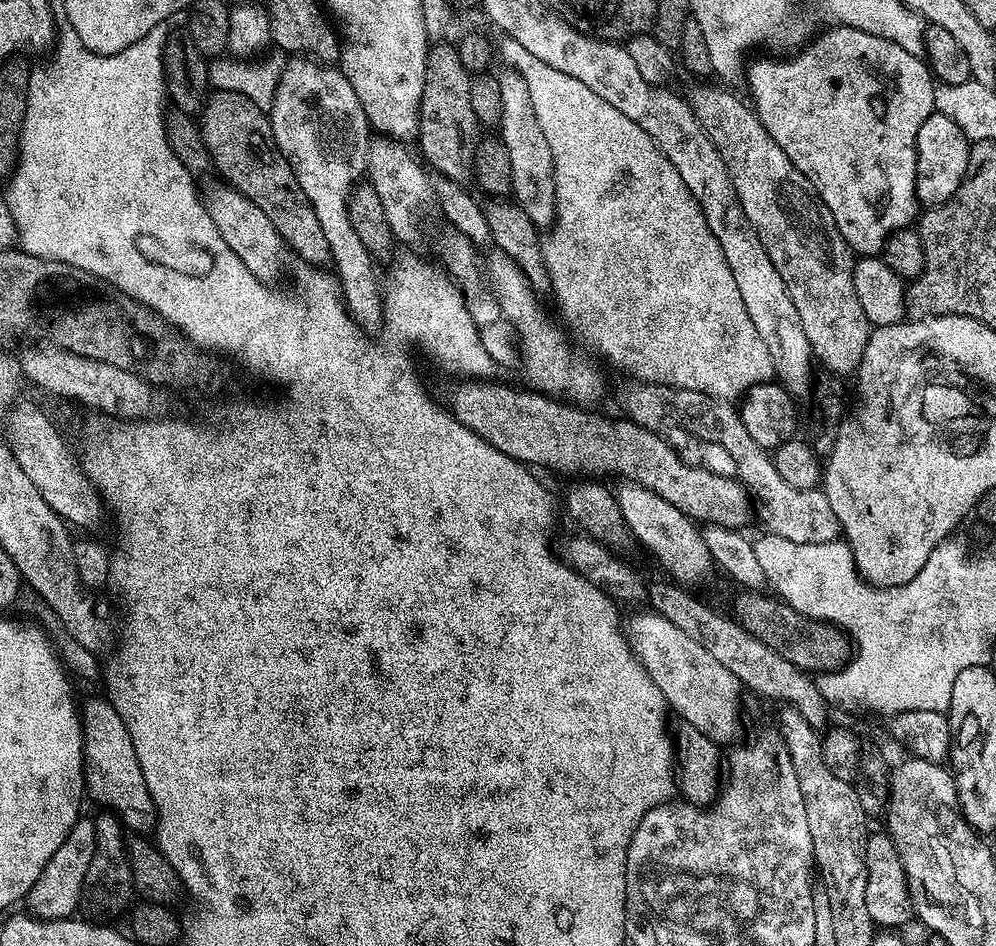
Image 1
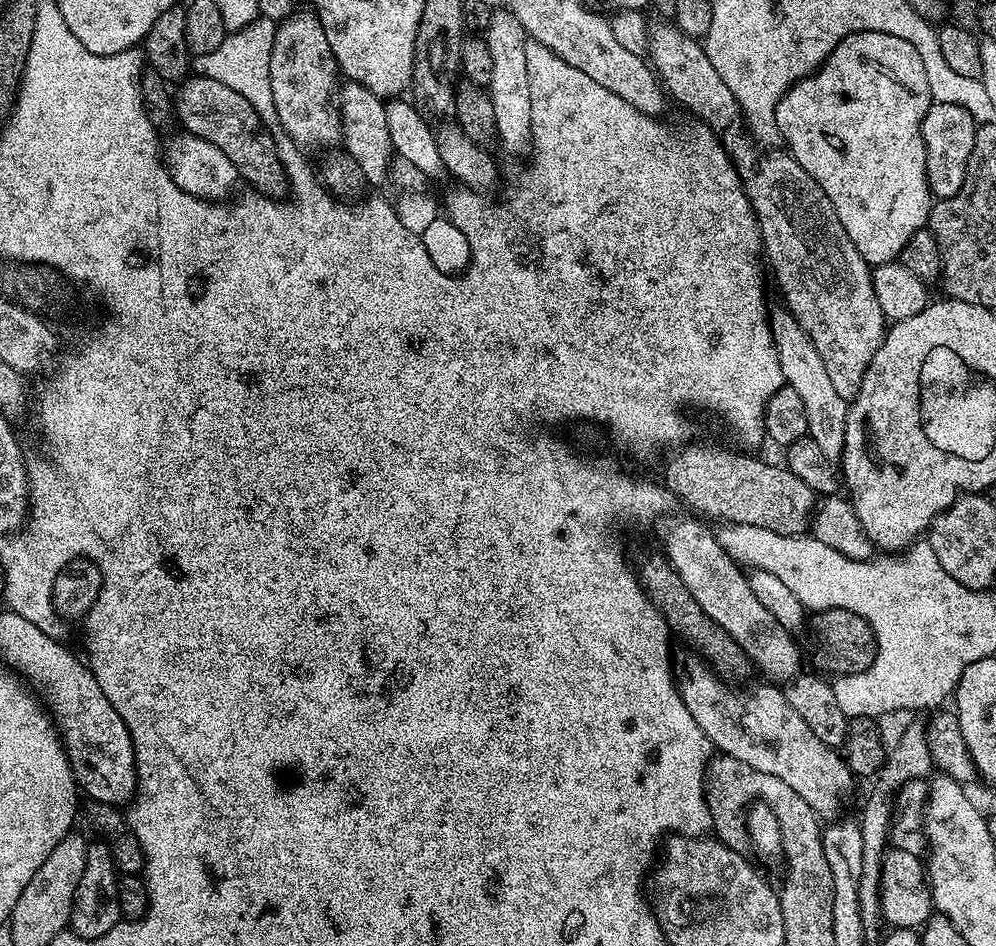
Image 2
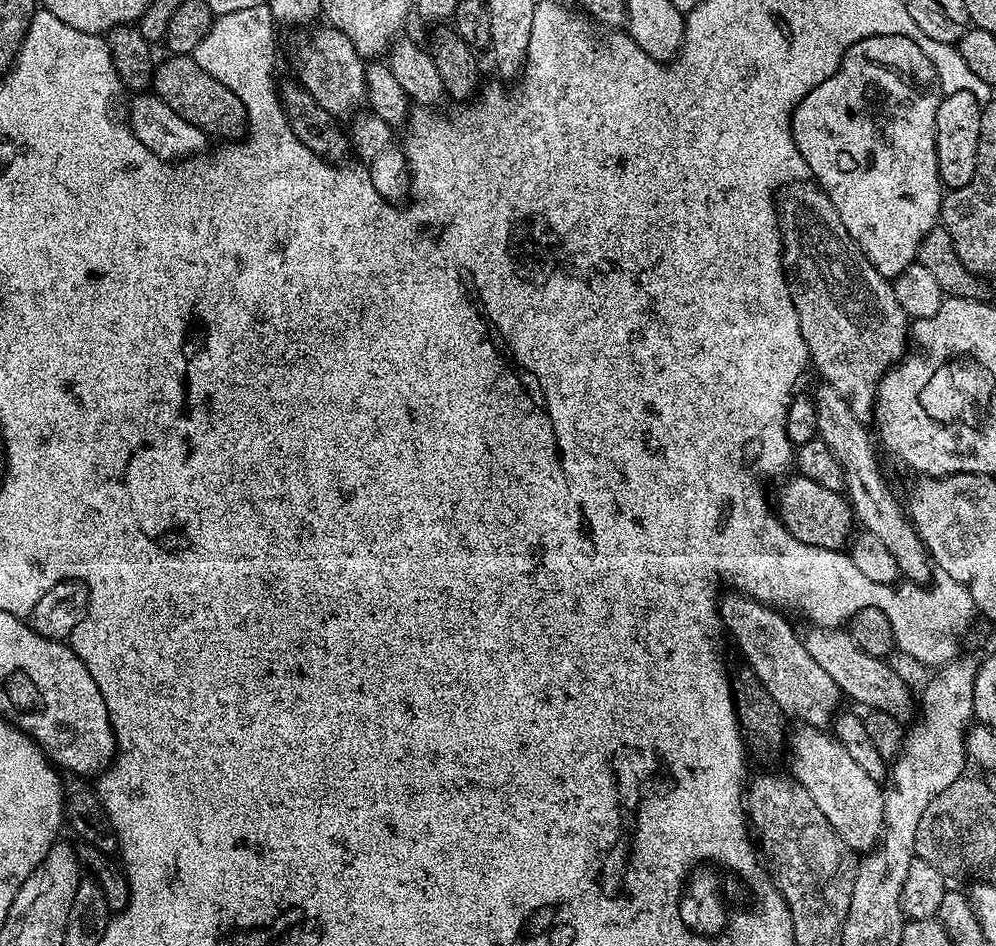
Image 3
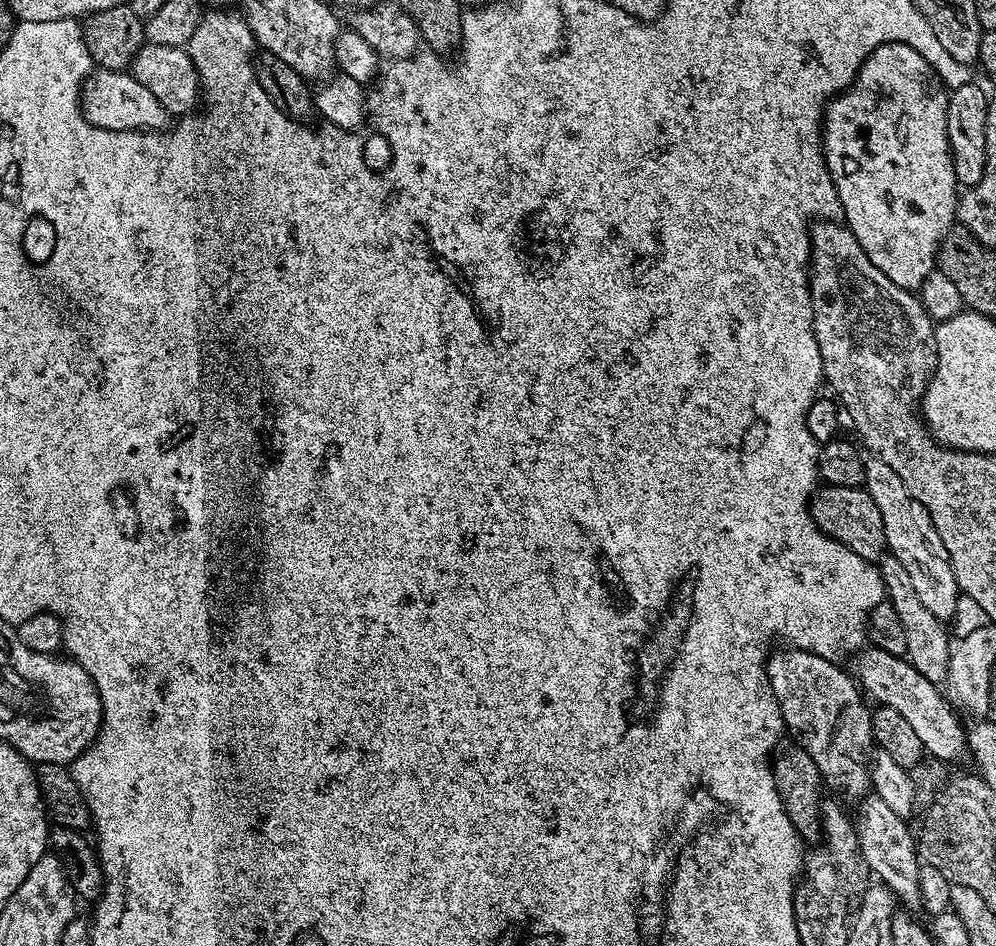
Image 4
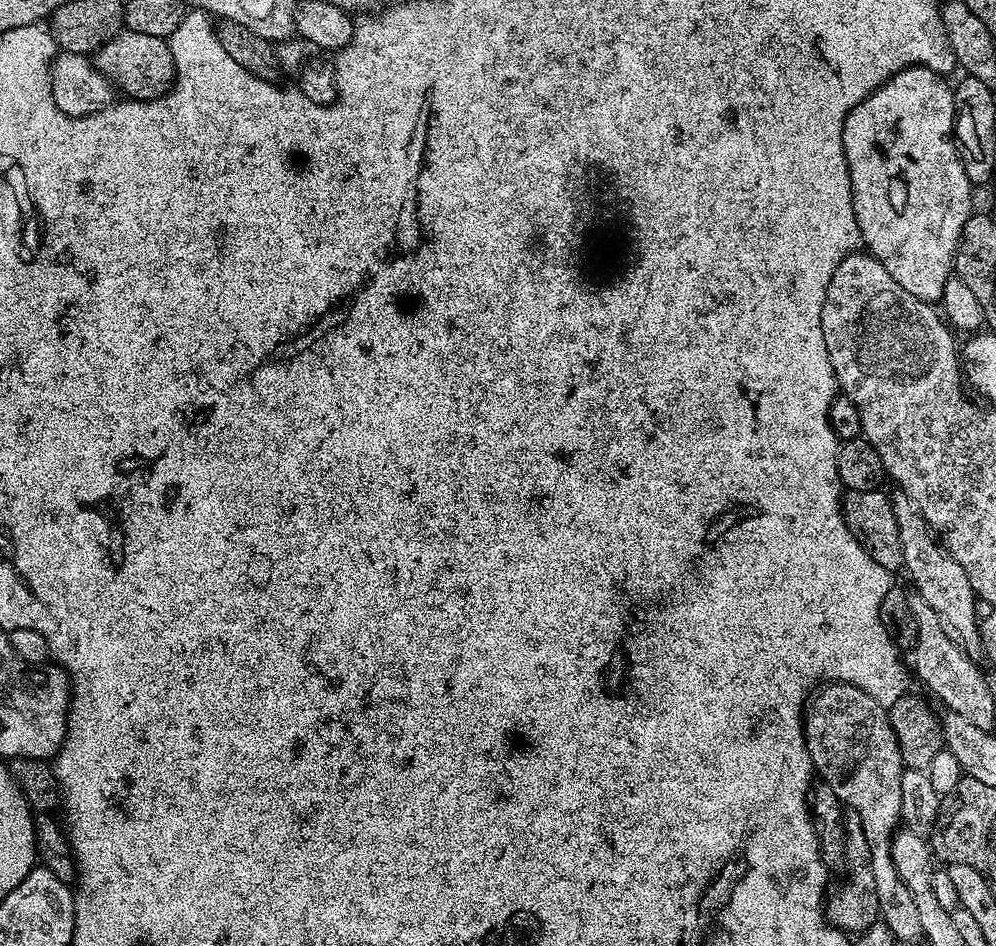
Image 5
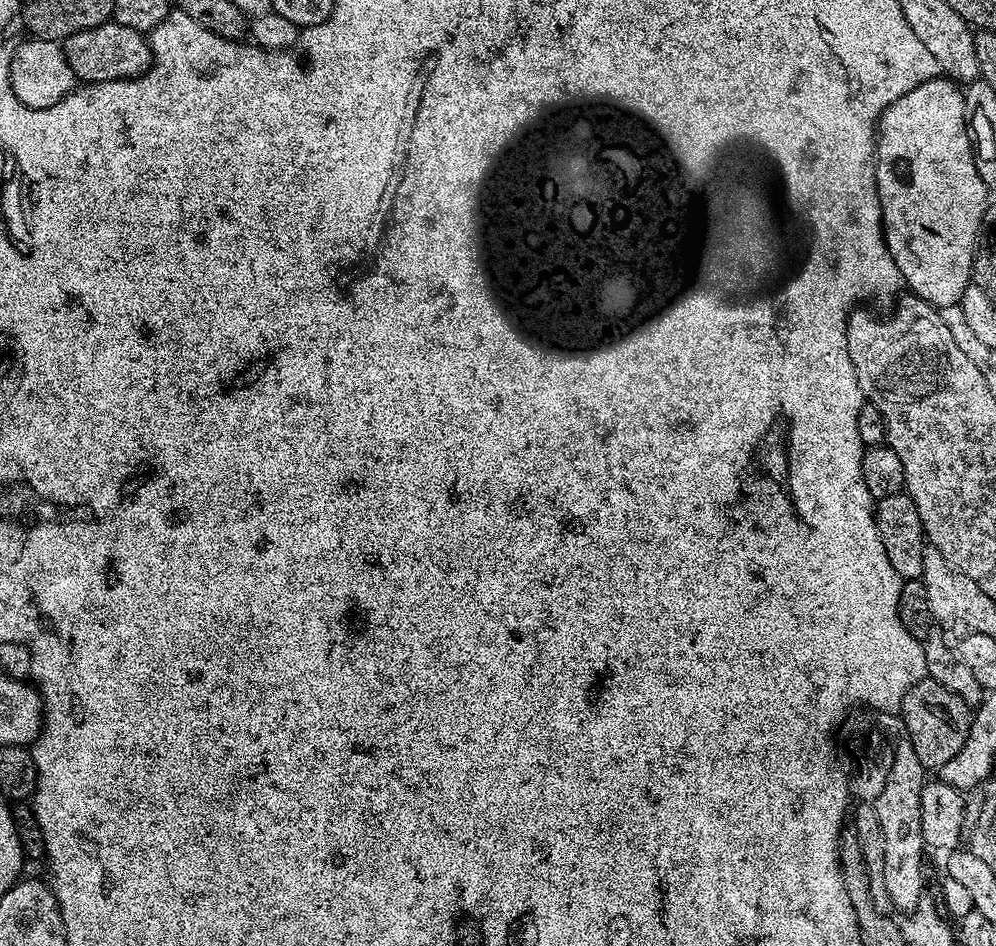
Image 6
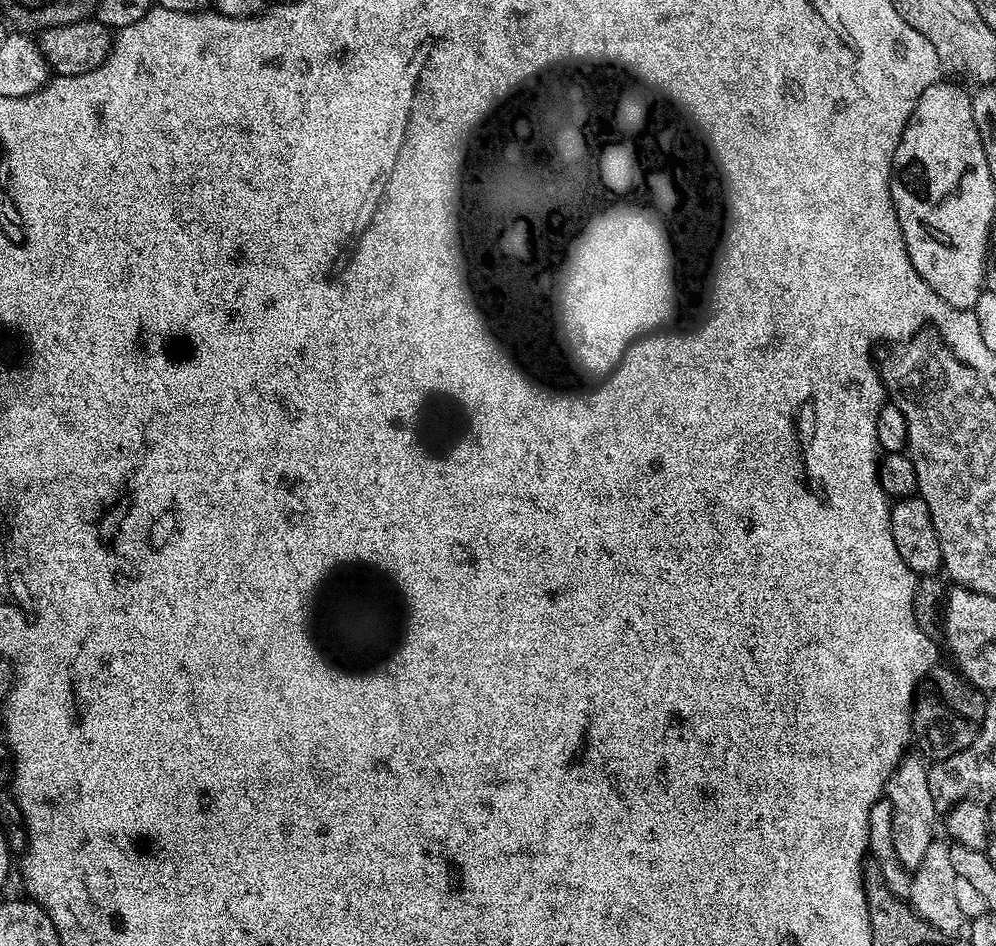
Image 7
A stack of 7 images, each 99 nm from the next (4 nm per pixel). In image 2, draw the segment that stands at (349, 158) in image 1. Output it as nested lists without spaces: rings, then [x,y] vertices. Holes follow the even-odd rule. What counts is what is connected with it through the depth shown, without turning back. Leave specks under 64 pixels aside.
[[[297,10],[279,21],[270,55],[270,89],[274,94],[276,119],[283,135],[289,136],[297,148],[332,150],[341,143],[340,113],[334,97],[338,92],[338,65],[326,42],[326,30],[311,11]]]

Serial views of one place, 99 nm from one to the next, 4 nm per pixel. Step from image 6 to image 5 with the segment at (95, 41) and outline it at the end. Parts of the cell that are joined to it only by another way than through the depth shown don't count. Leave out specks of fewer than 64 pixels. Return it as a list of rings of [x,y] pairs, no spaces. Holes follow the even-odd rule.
[[[127,30],[119,32],[94,53],[94,63],[97,70],[112,83],[113,89],[120,91],[121,88],[123,95],[133,100],[159,101],[161,96],[167,96],[176,79],[174,56],[170,54],[168,41],[165,38],[154,38],[154,34],[138,34]]]

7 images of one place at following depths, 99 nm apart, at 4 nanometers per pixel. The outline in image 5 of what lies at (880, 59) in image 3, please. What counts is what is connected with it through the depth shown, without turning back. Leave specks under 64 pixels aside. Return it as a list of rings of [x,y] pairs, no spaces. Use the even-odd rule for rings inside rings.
[[[904,68],[898,74],[894,74],[884,85],[866,97],[861,104],[854,106],[844,123],[842,142],[844,143],[844,157],[848,159],[848,173],[852,183],[852,201],[856,211],[856,221],[860,227],[860,239],[866,245],[867,251],[878,261],[906,290],[906,294],[914,294],[914,298],[925,300],[928,304],[935,305],[942,298],[946,290],[946,282],[953,279],[956,252],[960,249],[960,236],[968,219],[974,214],[972,208],[972,192],[974,186],[964,169],[964,161],[960,159],[960,149],[954,139],[956,131],[956,93],[951,83],[943,80],[941,73],[934,68]]]

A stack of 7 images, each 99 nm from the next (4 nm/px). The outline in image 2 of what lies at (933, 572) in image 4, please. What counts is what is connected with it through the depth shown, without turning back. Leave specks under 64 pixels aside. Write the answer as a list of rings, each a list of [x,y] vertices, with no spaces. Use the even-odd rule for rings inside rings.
[[[779,307],[771,309],[770,323],[778,354],[778,366],[782,366],[785,385],[793,388],[802,398],[806,409],[808,437],[818,442],[818,447],[822,449],[822,454],[826,454],[826,458],[833,462],[839,461],[844,454],[849,401],[844,400],[838,390],[834,390],[834,385],[826,374],[826,365],[822,363],[818,350],[814,350],[814,342],[810,342],[806,330],[802,330],[802,326],[787,307]]]

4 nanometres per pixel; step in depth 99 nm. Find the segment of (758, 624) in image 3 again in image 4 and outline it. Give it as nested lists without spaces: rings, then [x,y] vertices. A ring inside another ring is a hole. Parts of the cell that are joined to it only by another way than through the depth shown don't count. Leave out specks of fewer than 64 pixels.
[[[792,648],[788,652],[773,651],[766,661],[768,681],[772,683],[780,713],[784,718],[784,727],[793,736],[795,743],[810,758],[814,758],[814,766],[825,778],[829,785],[832,784],[840,792],[848,796],[863,798],[869,795],[872,787],[872,769],[868,763],[874,753],[872,738],[873,709],[864,705],[865,693],[859,683],[851,675],[848,676],[839,667],[837,661],[827,660],[813,652],[804,652],[801,648]]]

